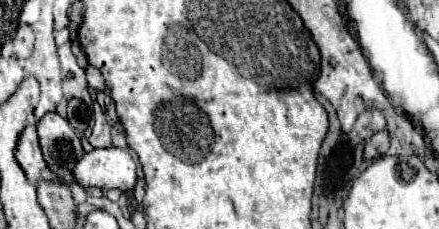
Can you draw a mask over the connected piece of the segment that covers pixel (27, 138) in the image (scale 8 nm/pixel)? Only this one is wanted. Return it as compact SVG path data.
M26 125L24 131L20 133L20 139L16 145L16 161L30 181L36 181L40 173L46 169L46 161L38 145L38 133L34 125Z

